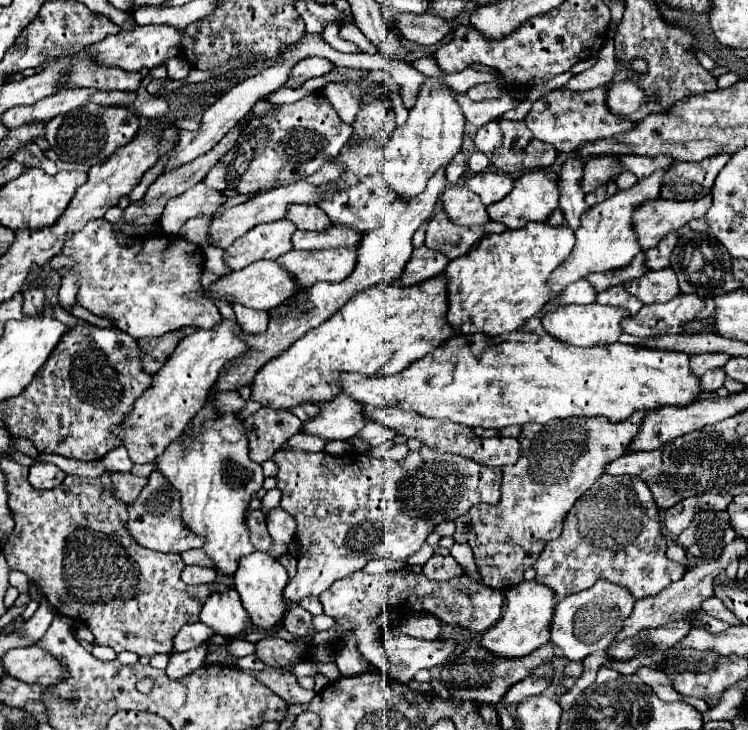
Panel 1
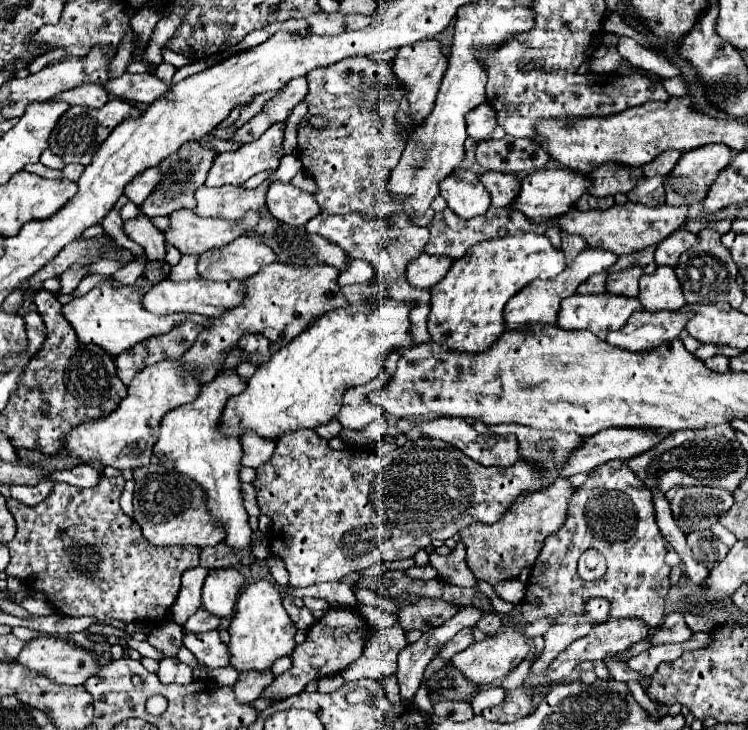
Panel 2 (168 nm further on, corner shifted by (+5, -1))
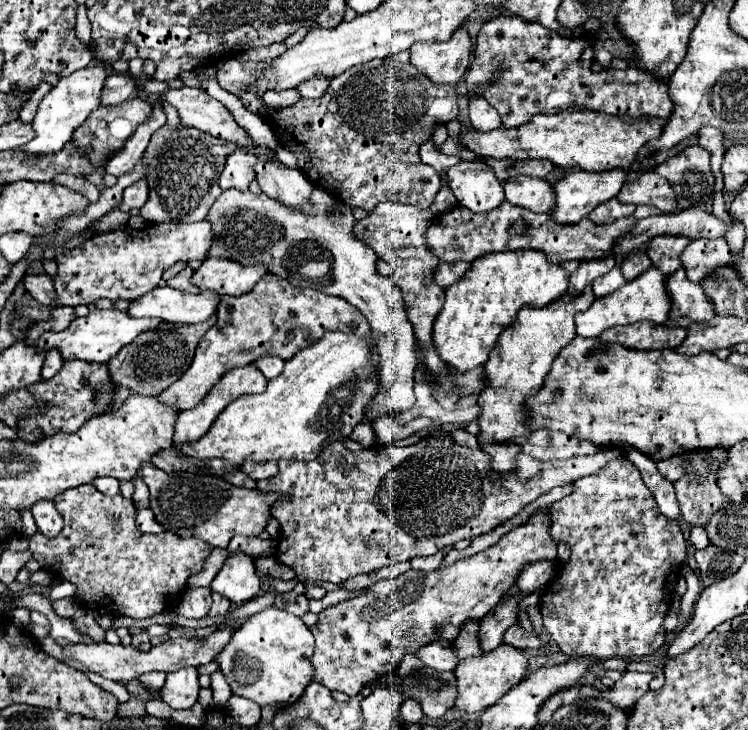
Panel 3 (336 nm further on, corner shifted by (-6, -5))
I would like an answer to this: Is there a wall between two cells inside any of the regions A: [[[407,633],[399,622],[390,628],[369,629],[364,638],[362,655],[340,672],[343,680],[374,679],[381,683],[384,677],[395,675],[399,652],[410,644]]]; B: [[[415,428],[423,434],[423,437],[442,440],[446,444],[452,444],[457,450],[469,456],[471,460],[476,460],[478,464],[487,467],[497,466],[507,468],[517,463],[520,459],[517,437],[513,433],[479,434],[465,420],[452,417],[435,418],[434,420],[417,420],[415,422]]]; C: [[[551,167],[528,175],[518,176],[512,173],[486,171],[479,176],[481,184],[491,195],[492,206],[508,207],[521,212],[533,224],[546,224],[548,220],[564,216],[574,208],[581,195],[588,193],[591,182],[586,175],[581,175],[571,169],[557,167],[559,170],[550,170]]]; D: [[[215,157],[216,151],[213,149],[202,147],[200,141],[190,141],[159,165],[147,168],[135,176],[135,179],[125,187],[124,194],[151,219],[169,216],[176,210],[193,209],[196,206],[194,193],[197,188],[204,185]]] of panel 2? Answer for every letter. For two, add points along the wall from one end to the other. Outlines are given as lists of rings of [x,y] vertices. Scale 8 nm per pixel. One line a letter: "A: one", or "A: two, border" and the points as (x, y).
A: one
B: one
C: two, border (521, 176), (519, 179), (519, 190), (508, 206)
D: two, border (159, 165), (164, 175), (144, 200), (140, 209)

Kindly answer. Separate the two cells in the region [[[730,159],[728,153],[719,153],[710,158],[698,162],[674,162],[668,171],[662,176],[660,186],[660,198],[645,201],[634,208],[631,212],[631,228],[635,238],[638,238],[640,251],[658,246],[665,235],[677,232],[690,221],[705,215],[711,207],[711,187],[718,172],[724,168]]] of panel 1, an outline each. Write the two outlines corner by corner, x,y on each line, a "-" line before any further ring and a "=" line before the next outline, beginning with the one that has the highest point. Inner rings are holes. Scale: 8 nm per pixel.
719,153
698,162
674,162
662,176
661,199
685,201
711,194
718,172
730,159
728,153
=
711,194
685,201
651,199
631,212
631,228
638,238
640,251
658,246
665,235
677,232
690,221
705,215
711,207

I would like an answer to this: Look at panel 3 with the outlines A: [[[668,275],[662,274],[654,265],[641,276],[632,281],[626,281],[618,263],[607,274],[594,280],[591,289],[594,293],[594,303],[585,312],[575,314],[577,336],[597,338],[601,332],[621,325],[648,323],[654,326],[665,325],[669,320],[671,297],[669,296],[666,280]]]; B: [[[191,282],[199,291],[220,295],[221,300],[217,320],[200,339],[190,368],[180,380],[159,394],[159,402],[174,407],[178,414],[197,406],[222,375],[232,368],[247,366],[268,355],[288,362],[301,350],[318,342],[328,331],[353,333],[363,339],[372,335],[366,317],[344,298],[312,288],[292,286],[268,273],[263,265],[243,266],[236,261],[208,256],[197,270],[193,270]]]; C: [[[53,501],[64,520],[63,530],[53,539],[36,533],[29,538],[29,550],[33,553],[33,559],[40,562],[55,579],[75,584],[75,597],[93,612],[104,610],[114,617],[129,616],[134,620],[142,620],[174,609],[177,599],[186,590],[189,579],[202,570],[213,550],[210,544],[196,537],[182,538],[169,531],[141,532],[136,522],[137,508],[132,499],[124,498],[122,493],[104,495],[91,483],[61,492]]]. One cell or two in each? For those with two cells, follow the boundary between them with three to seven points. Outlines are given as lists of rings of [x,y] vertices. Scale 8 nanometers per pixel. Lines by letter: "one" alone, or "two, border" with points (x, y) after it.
A: two, border (627, 281), (610, 293), (595, 298)
B: two, border (268, 273), (246, 293), (238, 296), (223, 295), (221, 297)
C: one

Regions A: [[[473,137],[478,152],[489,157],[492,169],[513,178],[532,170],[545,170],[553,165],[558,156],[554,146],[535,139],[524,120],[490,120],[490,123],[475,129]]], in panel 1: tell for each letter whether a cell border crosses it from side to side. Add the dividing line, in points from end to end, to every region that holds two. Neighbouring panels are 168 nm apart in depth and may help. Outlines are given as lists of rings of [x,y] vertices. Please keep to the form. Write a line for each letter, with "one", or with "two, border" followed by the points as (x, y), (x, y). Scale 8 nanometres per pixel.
A: two, border (498, 120), (497, 122), (502, 134), (501, 142), (488, 156)

